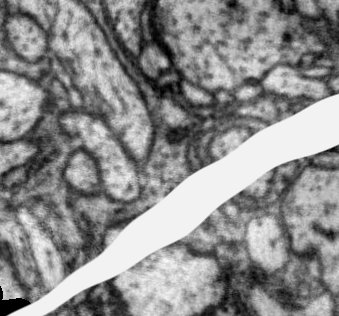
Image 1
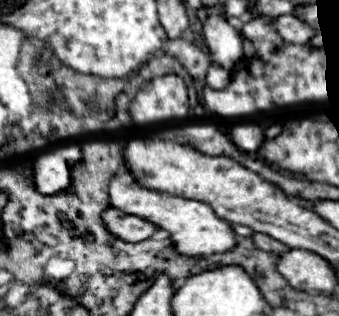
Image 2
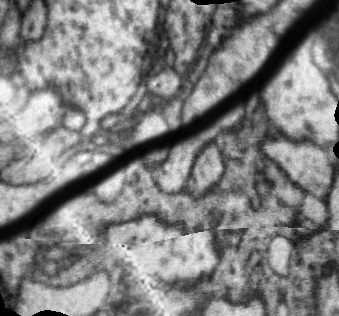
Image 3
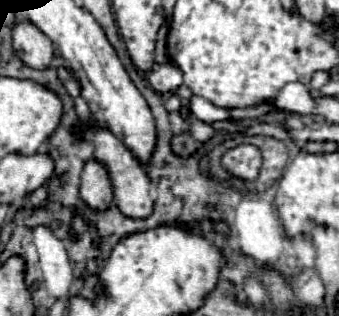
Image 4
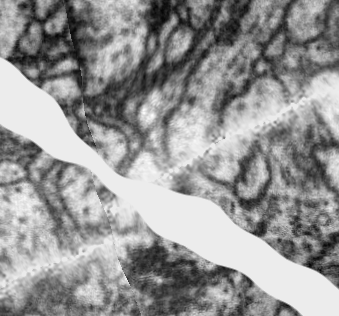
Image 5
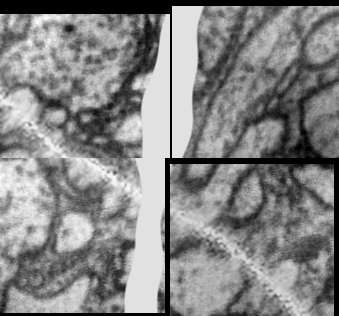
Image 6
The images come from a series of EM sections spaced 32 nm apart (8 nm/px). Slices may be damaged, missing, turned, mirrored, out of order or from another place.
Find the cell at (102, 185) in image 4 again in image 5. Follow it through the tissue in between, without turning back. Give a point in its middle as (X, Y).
(257, 174)

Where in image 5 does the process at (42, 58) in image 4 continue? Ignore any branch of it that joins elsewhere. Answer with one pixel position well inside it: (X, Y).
(306, 18)

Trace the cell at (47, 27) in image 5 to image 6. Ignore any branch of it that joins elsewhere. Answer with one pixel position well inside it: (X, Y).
(17, 20)

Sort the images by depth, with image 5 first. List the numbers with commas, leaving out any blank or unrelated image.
5, 2, 3, 6, 1, 4

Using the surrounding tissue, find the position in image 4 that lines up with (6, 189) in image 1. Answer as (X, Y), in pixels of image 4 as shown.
(25, 215)

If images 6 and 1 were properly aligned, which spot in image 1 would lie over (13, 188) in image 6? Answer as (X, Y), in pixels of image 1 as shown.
(322, 195)

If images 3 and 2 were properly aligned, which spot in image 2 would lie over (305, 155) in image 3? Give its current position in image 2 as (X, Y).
(164, 312)

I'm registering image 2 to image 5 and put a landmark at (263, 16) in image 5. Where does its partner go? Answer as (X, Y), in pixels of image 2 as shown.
(299, 228)

